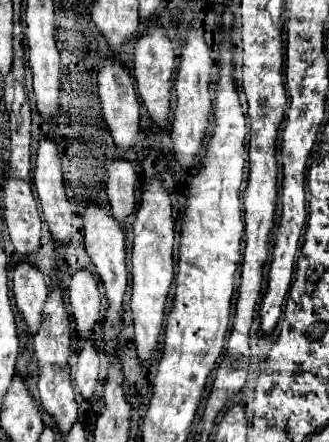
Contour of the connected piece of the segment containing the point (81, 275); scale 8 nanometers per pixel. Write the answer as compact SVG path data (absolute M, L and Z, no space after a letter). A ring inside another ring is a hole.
M78 268L70 280L70 306L78 334L88 334L100 320L98 278L88 268Z

